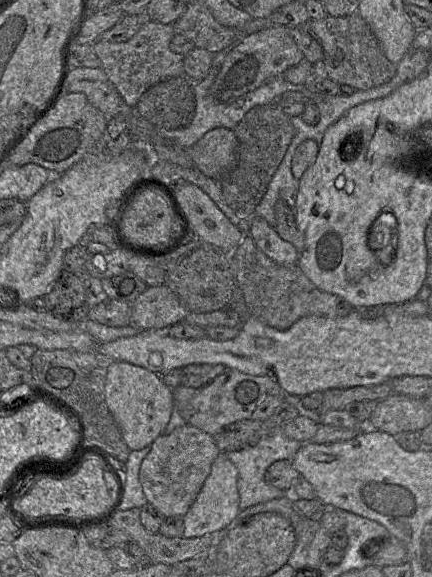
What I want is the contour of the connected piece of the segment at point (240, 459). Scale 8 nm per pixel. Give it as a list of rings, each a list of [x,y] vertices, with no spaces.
[[[275,429],[270,435],[261,439],[256,445],[247,447],[238,451],[224,452],[226,457],[238,469],[237,489],[240,497],[239,509],[244,510],[253,505],[268,502],[274,499],[284,497],[289,494],[274,486],[267,484],[264,480],[264,474],[267,468],[279,460],[291,461],[303,443],[288,438],[281,429]]]

